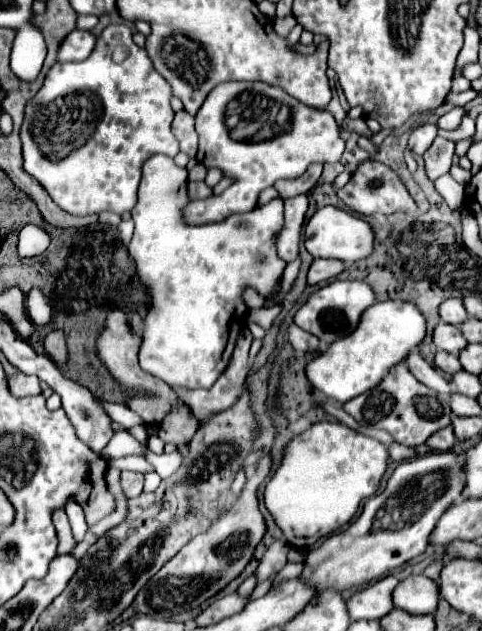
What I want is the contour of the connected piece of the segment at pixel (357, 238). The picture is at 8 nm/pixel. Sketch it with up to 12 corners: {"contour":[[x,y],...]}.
{"contour":[[322,207],[304,229],[314,257],[354,263],[374,249],[372,227]]}

